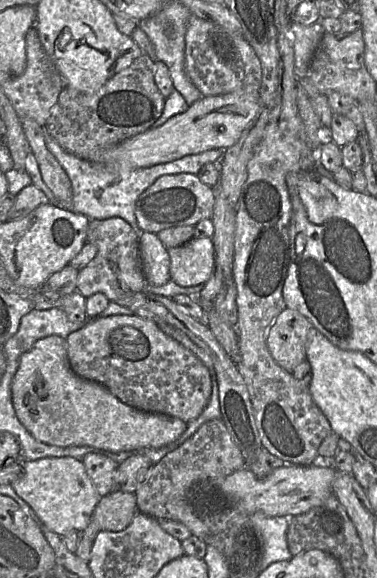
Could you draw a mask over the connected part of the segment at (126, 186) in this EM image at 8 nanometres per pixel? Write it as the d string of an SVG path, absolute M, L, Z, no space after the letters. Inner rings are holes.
M47 131L45 144L71 182L73 192L71 212L83 214L89 219L121 218L132 227L138 236L141 236L144 232L137 224L134 209L137 199L147 188L158 178L165 175L179 173L197 175L202 166L207 163L218 163L219 165L219 161L224 154L224 150L213 149L147 168L114 169L112 166L97 165L65 152Z

